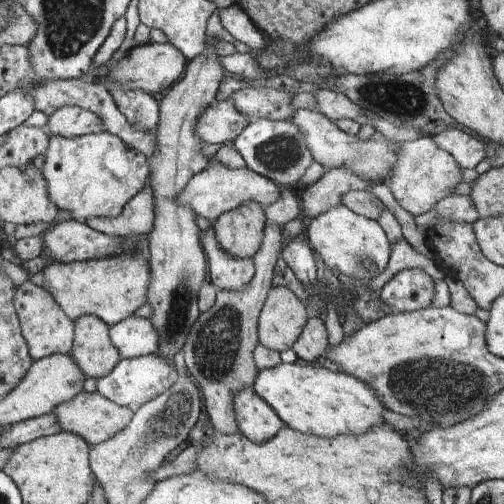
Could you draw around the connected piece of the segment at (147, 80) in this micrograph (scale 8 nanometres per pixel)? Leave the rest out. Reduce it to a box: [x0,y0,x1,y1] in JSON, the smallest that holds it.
[90,42,186,95]

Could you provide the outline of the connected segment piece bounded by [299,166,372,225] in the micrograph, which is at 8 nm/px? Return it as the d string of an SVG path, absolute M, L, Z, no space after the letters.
M344 166L327 170L318 182L304 188L304 192L300 196L302 212L299 217L304 224L308 225L313 218L338 206L344 196L344 190L355 190L361 186L368 187L371 184L367 181L362 183L354 172Z

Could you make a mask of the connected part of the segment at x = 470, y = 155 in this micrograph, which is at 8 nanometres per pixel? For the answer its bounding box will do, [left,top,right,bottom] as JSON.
[432,128,487,168]

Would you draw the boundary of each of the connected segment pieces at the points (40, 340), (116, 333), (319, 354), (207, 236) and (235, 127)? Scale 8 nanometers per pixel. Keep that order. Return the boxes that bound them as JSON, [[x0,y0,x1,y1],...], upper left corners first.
[[15,279,74,361],[110,314,159,358],[293,315,328,364],[203,224,255,290],[196,100,249,144]]

